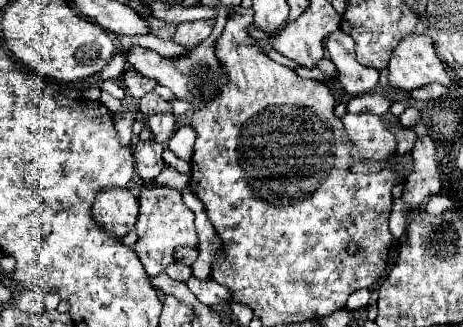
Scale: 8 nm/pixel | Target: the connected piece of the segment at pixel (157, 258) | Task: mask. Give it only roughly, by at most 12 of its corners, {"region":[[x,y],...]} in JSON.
{"region":[[181,192],[139,194],[133,252],[149,276],[173,262],[179,244],[197,244]]}

